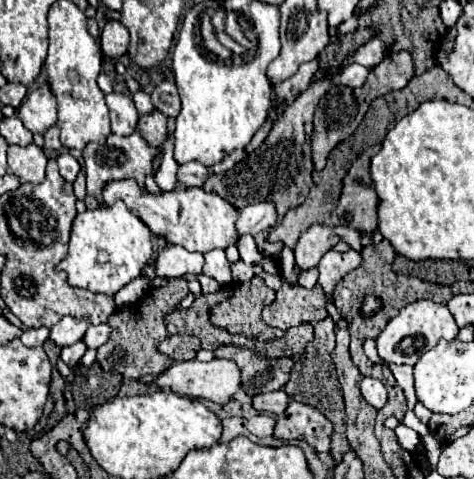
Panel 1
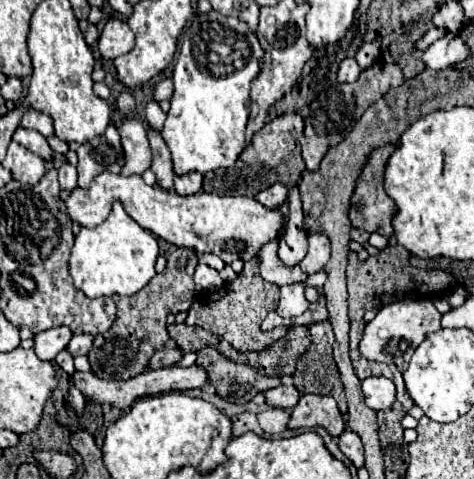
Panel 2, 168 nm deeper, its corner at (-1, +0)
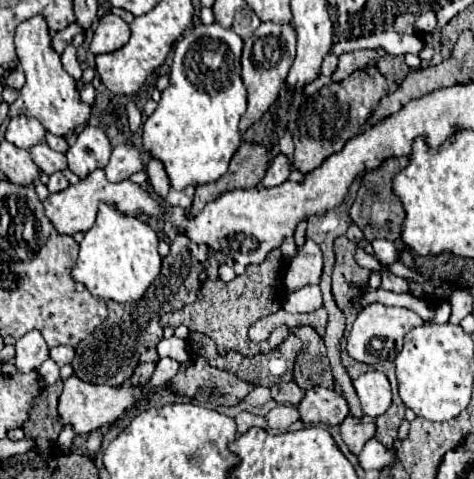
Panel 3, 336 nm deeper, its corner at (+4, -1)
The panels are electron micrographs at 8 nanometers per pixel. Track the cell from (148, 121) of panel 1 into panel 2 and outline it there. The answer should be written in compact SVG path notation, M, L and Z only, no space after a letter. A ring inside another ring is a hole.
M148 129L148 141L150 141L150 149L152 149L152 171L158 179L158 185L162 189L170 189L174 187L174 169L172 169L172 159L170 159L170 151L168 145L162 137L160 131L156 129Z

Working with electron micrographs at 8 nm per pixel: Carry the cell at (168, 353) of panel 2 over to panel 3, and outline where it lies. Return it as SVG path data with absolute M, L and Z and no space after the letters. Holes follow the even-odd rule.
M155 362L139 364L139 366L135 368L133 376L131 376L131 384L133 384L133 386L143 386L143 384L147 384L147 380L149 380L151 374L153 374L153 370L155 370Z

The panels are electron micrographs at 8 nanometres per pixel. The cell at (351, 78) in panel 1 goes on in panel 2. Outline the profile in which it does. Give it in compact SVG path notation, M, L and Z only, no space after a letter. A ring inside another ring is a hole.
M344 59L338 69L338 81L340 83L354 83L360 77L360 73L362 73L362 69L356 63L356 59Z

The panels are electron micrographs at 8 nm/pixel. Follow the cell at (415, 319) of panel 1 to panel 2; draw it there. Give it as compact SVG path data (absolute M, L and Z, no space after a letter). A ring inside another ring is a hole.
M402 299L392 305L382 307L374 321L370 321L364 329L362 341L360 341L360 353L370 361L382 361L382 363L394 363L404 365L410 361L412 353L418 349L418 345L424 341L424 337L432 331L440 331L442 313L434 307L432 301L426 299Z

